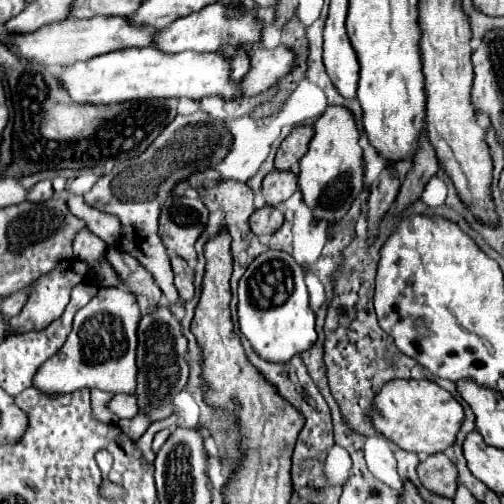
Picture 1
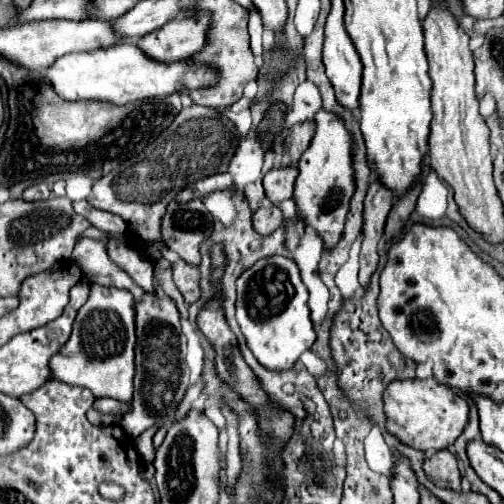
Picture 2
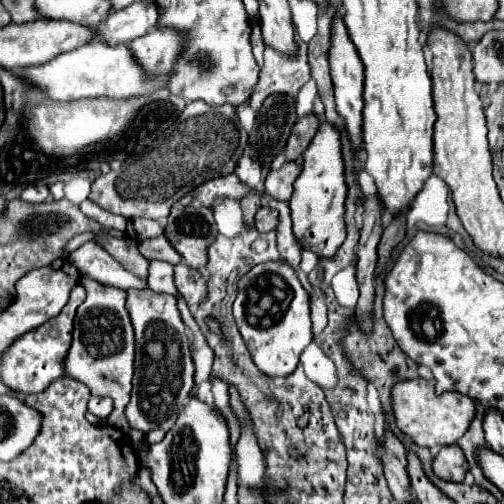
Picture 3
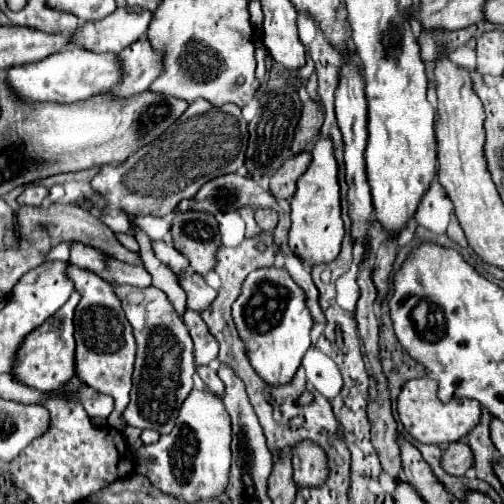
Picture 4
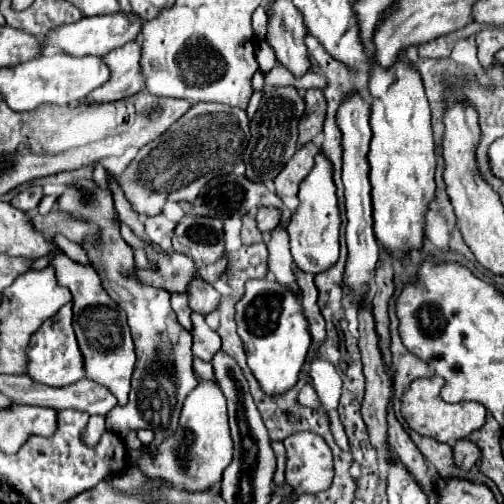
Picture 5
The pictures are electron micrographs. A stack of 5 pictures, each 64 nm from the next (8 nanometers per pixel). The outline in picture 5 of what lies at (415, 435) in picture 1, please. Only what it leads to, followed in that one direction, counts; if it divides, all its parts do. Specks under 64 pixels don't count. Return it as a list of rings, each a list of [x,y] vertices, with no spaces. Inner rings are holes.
[[[430,376],[430,378],[420,378],[414,380],[408,386],[408,392],[402,394],[402,418],[410,426],[410,430],[418,432],[420,436],[434,438],[438,442],[456,442],[460,438],[470,436],[476,428],[484,424],[486,418],[486,408],[476,402],[458,402],[458,404],[448,404],[440,398],[440,390],[444,386],[444,380],[440,376]]]

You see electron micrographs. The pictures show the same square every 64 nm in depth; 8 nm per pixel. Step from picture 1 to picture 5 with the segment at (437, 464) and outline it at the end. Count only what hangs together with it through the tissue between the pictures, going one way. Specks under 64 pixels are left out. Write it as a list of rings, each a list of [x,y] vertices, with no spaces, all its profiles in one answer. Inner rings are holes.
[[[468,438],[458,440],[458,442],[452,446],[452,450],[454,450],[454,462],[456,462],[456,466],[460,466],[462,470],[470,470],[470,468],[478,462],[478,458],[480,458],[478,446],[474,446]]]

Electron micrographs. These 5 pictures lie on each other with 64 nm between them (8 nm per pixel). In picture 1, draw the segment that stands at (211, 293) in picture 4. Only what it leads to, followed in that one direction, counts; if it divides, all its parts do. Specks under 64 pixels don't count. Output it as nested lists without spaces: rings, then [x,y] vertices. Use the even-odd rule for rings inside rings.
[[[174,256],[170,260],[172,272],[174,272],[174,284],[182,300],[190,300],[194,296],[194,270],[188,266],[186,260],[180,256]]]

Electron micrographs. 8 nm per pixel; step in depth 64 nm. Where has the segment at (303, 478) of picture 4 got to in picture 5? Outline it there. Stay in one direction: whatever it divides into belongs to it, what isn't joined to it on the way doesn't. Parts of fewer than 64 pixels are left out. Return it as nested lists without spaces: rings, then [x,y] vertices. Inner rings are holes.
[[[298,432],[286,438],[284,446],[288,452],[286,482],[292,486],[294,494],[322,492],[332,484],[332,452],[320,436]]]

